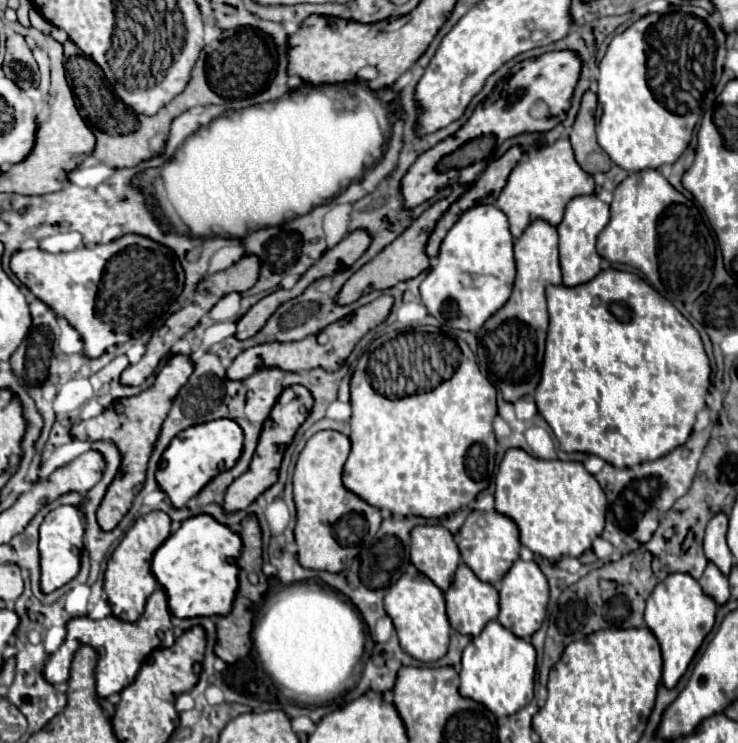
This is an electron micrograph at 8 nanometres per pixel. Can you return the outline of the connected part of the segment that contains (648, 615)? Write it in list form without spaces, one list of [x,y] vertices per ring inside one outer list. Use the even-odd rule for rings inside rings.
[[[673,573],[663,583],[655,587],[655,591],[647,599],[645,609],[645,625],[655,635],[663,655],[663,685],[673,689],[677,681],[687,671],[689,663],[693,661],[699,645],[703,643],[705,635],[711,631],[715,623],[717,605],[711,597],[707,597],[699,583],[687,573]]]

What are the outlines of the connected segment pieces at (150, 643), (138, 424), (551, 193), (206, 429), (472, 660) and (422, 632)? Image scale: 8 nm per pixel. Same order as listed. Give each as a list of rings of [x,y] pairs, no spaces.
[[[157,587],[155,593],[149,597],[145,615],[141,615],[137,621],[121,621],[113,615],[103,617],[99,621],[89,619],[89,617],[75,617],[67,623],[67,639],[71,639],[71,649],[69,657],[73,659],[75,651],[81,645],[91,645],[93,649],[101,651],[99,663],[97,663],[97,693],[101,697],[109,697],[113,693],[121,693],[125,687],[129,687],[137,675],[143,659],[157,647],[167,647],[167,633],[169,631],[169,641],[171,641],[171,611],[167,603],[167,593],[163,587]]]
[[[173,355],[165,363],[165,367],[159,371],[155,383],[149,389],[145,389],[143,393],[139,393],[135,397],[119,401],[125,407],[121,413],[117,413],[113,407],[109,407],[101,415],[97,415],[93,419],[87,419],[87,421],[79,421],[77,425],[73,425],[71,435],[75,439],[81,439],[81,441],[99,441],[99,439],[113,441],[119,447],[121,455],[123,455],[119,475],[109,485],[109,489],[107,489],[107,493],[105,493],[105,497],[99,505],[99,511],[97,511],[97,521],[105,531],[111,531],[113,527],[117,527],[117,523],[129,511],[129,507],[133,503],[133,497],[143,489],[147,463],[149,463],[149,457],[151,457],[151,453],[155,449],[155,443],[159,439],[161,425],[163,425],[171,405],[173,405],[175,395],[187,383],[191,373],[193,373],[193,361],[189,359],[189,355]]]
[[[557,139],[553,145],[539,149],[537,153],[529,155],[525,161],[521,159],[515,165],[505,189],[501,191],[501,197],[497,199],[497,207],[507,215],[511,225],[511,235],[519,239],[527,229],[527,225],[535,219],[543,219],[553,227],[557,227],[563,219],[565,205],[573,197],[591,195],[591,193],[595,193],[593,177],[577,165],[569,139]]]
[[[215,419],[201,425],[193,425],[181,431],[167,451],[163,453],[163,465],[157,471],[159,487],[169,495],[173,507],[185,507],[215,475],[235,467],[243,451],[243,429],[233,419]]]
[[[491,621],[481,635],[477,635],[463,651],[461,665],[461,697],[469,697],[487,707],[497,717],[509,717],[533,699],[535,685],[535,649],[529,641],[515,637],[501,627],[499,621]]]
[[[405,573],[395,585],[391,585],[385,594],[385,611],[391,617],[399,643],[413,659],[431,663],[441,659],[449,649],[449,621],[445,615],[445,597],[443,591],[433,585],[425,575]]]

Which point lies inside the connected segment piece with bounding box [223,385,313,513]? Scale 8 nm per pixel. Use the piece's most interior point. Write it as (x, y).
(280, 428)

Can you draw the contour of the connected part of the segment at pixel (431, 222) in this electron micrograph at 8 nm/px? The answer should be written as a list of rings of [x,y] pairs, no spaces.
[[[461,185],[457,189],[453,189],[453,193],[437,203],[433,203],[425,213],[421,213],[421,217],[417,217],[417,221],[413,221],[413,229],[407,229],[405,233],[401,233],[401,237],[397,237],[397,241],[393,241],[393,245],[387,245],[373,261],[369,261],[369,265],[363,265],[341,289],[341,297],[339,301],[343,305],[349,305],[353,301],[357,301],[361,295],[365,293],[371,293],[373,289],[387,289],[387,287],[393,287],[397,285],[399,281],[407,281],[411,277],[417,277],[421,271],[425,271],[429,267],[429,257],[425,253],[425,245],[427,245],[427,239],[435,227],[435,223],[441,219],[441,215],[449,209],[451,203],[455,203],[463,191],[467,191],[471,185]]]

